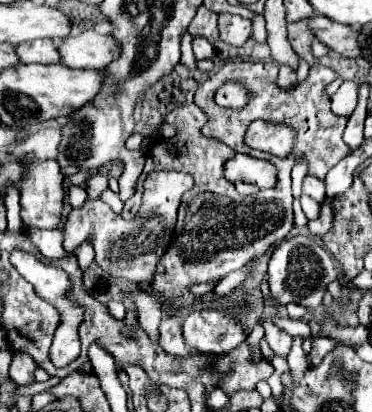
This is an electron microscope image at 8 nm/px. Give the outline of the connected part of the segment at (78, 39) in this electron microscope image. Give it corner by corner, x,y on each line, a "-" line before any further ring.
82,31
66,37
60,45
62,63
68,67
82,69
104,69
116,61
122,47
110,35
100,35
96,31

